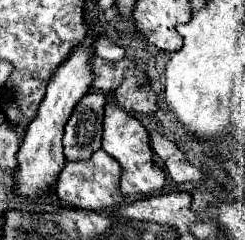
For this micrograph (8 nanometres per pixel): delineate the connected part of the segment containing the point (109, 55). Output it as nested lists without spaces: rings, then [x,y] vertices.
[[[101,36],[93,44],[93,48],[95,48],[95,54],[99,58],[105,58],[105,60],[113,60],[115,62],[115,60],[123,60],[125,58],[125,48],[115,44],[115,42],[111,42],[107,36]]]

